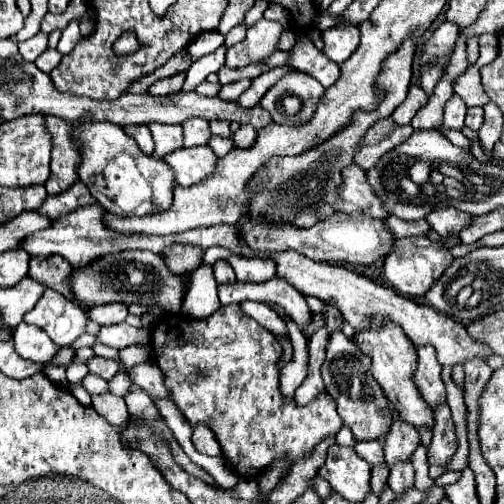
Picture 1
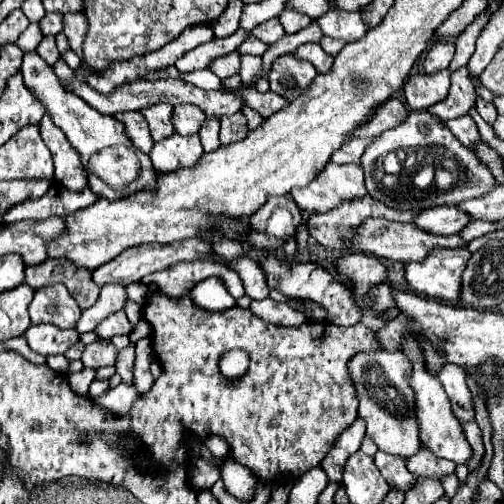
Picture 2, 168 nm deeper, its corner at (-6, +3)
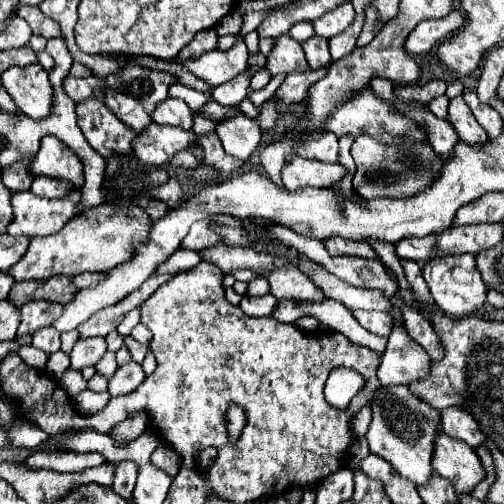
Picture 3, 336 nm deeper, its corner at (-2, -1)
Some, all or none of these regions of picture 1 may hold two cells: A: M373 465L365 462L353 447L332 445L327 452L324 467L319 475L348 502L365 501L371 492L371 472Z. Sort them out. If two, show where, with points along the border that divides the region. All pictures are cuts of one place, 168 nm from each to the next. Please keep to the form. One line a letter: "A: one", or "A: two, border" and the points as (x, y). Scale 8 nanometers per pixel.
A: one

